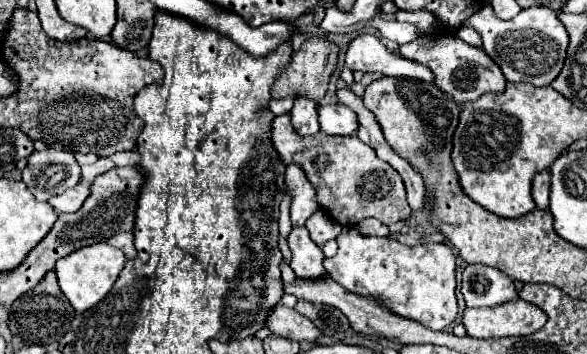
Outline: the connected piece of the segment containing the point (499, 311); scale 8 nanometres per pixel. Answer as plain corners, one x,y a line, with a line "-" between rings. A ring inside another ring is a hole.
521,298
497,308
465,308
463,312
463,324
471,338
529,336
545,322
545,312

